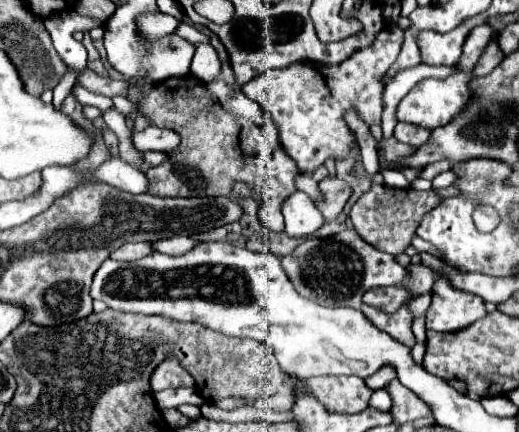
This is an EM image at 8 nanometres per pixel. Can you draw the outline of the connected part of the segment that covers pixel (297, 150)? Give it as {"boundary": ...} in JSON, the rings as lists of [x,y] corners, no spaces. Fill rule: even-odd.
{"boundary":[[[398,26],[382,30],[372,46],[352,54],[344,64],[322,66],[312,62],[298,62],[288,68],[268,70],[248,84],[242,92],[258,102],[268,118],[278,126],[280,140],[288,156],[298,164],[300,172],[312,174],[326,158],[346,158],[352,154],[356,136],[346,126],[342,114],[354,108],[366,124],[380,124],[382,114],[382,76],[398,58],[404,42],[404,32]]]}

